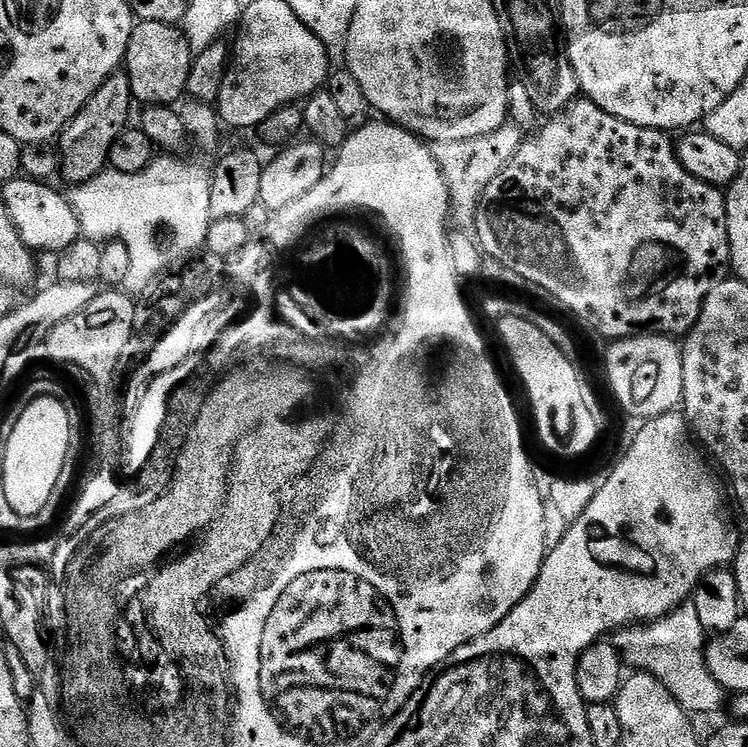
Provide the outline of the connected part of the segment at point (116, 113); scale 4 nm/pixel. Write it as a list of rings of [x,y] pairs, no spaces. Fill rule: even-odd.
[[[118,70],[82,106],[68,127],[58,137],[58,155],[60,157],[59,175],[69,180],[69,185],[84,184],[92,180],[99,172],[109,167],[108,155],[110,146],[118,139],[124,129],[129,127],[128,115],[134,109],[132,91],[130,90],[130,78],[127,71]]]

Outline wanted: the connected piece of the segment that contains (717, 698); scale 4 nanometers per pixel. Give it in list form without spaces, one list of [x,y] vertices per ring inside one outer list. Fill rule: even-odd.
[[[685,602],[657,620],[619,629],[615,633],[614,643],[629,669],[648,672],[658,678],[658,682],[662,682],[662,686],[674,694],[674,698],[689,714],[699,717],[698,715],[704,716],[707,712],[718,711],[723,704],[725,707],[724,687],[706,666],[706,633],[698,619],[698,610],[692,603]]]

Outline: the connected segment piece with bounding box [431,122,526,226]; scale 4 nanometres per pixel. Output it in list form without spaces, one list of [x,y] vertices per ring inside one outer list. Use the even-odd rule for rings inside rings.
[[[509,122],[502,125],[494,134],[482,134],[482,138],[466,138],[462,142],[435,141],[431,145],[434,158],[444,175],[444,181],[450,194],[450,216],[457,225],[472,226],[476,223],[476,211],[482,202],[482,194],[486,194],[486,186],[510,166],[510,158],[518,154],[522,142],[526,138],[525,129],[517,128]],[[468,224],[468,225],[464,225]]]

